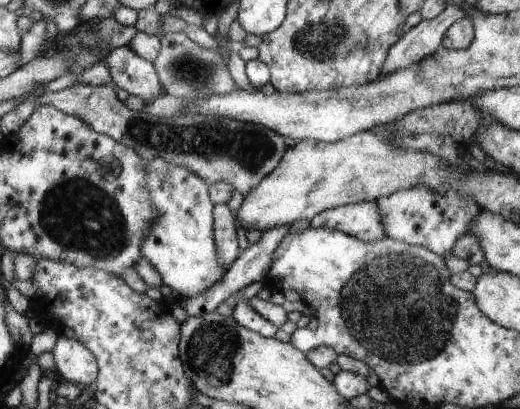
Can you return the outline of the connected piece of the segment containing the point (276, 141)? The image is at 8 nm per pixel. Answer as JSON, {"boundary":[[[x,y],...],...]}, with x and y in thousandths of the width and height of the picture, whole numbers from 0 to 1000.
{"boundary":[[[148,203],[117,222],[85,227],[71,237],[71,254],[100,257],[108,267],[154,289],[188,325],[215,335],[235,355],[244,355],[265,372],[273,389],[312,384],[315,394],[354,408],[377,423],[406,455],[431,445],[458,462],[467,482],[488,462],[535,399],[552,357],[546,335],[504,306],[469,301],[454,291],[392,286],[385,276],[354,284],[310,289],[281,271],[258,271],[231,247],[219,210],[175,210]]]}

